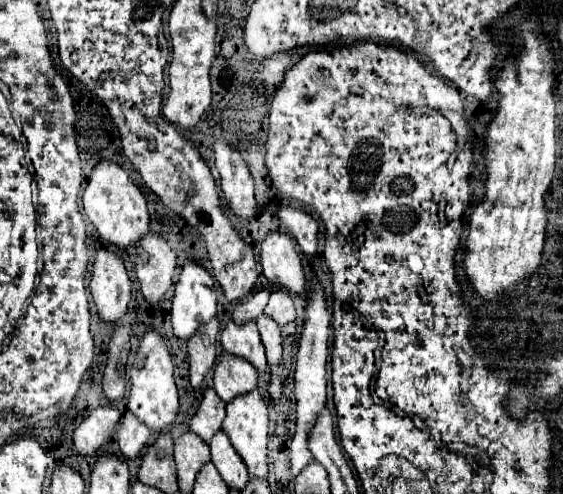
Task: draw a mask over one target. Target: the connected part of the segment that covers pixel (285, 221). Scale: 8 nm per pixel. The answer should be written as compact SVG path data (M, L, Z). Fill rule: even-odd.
M281 203L281 207L279 207L279 219L281 219L281 227L289 235L295 237L301 251L305 255L315 255L317 243L319 243L317 221L309 213L305 213L303 209L293 207L293 205L285 205L285 203Z

